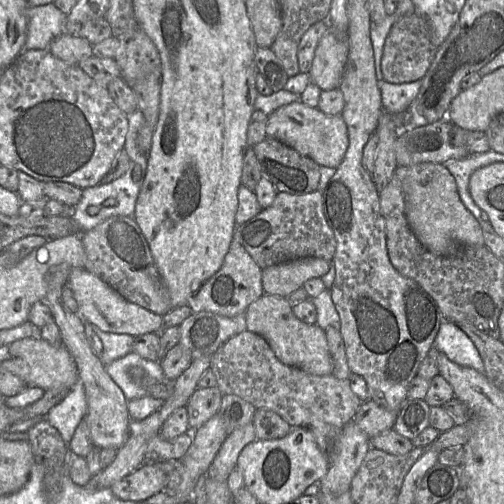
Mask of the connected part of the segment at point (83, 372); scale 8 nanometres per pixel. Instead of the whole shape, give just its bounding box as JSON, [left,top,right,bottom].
[45,264,131,449]

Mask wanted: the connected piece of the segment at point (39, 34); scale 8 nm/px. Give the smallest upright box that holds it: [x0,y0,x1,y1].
[24,3,66,50]

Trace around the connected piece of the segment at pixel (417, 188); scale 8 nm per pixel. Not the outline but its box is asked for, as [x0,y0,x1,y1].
[394,163,483,255]

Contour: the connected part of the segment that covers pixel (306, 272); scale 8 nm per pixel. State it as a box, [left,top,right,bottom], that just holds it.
[262,257,332,297]

